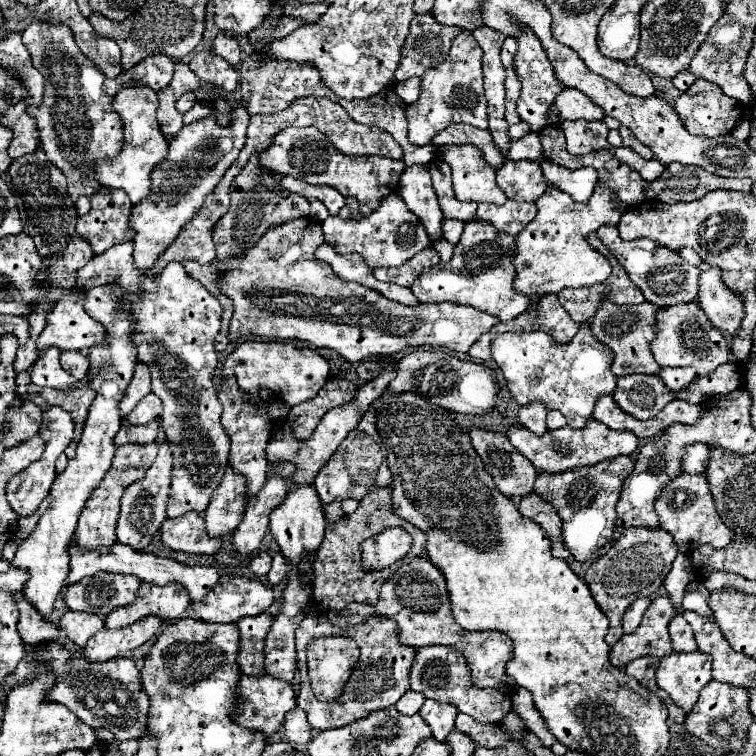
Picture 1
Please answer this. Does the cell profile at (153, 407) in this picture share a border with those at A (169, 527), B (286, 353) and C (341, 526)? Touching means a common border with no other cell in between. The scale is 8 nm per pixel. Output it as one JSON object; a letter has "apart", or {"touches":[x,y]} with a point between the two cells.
{"A":"apart","B":"apart","C":"apart"}

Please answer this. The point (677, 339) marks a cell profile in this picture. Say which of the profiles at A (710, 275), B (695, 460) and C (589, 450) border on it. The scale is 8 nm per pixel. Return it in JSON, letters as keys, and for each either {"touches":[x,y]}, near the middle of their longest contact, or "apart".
{"A":{"touches":[709,319]},"B":"apart","C":"apart"}

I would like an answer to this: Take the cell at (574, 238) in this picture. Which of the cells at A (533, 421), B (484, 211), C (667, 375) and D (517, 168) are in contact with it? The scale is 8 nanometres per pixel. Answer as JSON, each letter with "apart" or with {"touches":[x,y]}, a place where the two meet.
{"A":"apart","B":{"touches":[531,221]},"C":"apart","D":{"touches":[542,194]}}

